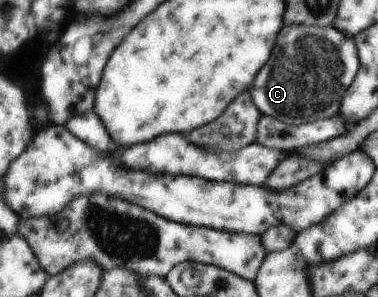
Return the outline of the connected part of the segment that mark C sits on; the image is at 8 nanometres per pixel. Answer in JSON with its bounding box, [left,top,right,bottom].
[251,26,359,125]

